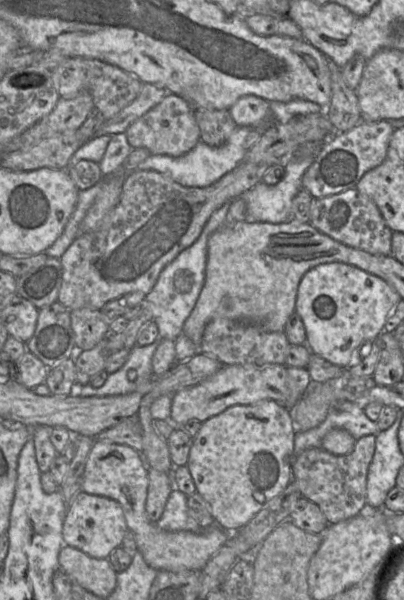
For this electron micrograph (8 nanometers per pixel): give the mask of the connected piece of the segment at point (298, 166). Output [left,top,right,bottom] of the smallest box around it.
[244,157,313,223]

